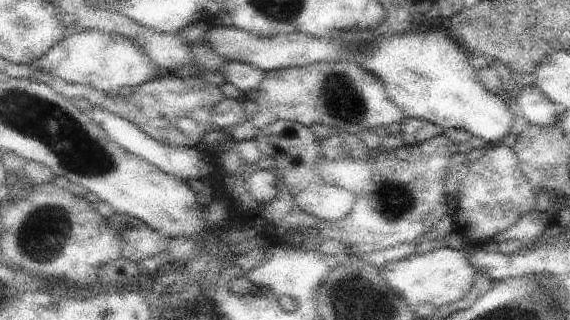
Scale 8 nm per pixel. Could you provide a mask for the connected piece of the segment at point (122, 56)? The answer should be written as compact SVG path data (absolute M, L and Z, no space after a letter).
M83 28L60 40L46 55L33 64L41 78L57 77L66 83L89 85L108 94L114 94L122 86L140 87L153 79L158 68L148 54L132 40L117 33Z

